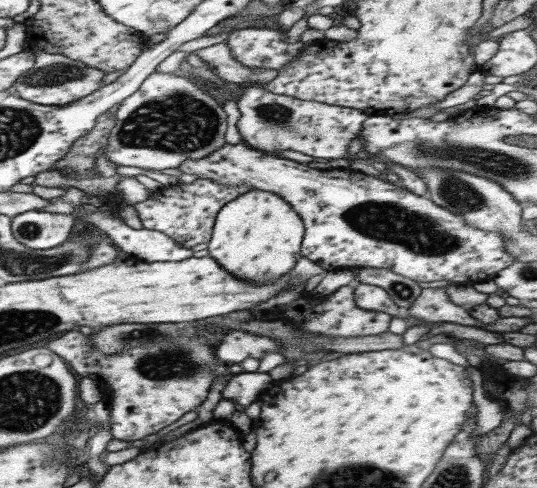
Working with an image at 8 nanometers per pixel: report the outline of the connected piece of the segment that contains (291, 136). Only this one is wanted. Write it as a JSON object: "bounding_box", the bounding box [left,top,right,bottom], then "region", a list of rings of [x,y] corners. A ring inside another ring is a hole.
{"bounding_box":[235,84,367,160],"region":[[[244,84],[242,94],[235,103],[240,113],[236,127],[242,143],[251,149],[265,154],[276,155],[279,158],[282,158],[283,151],[298,152],[316,160],[346,158],[350,141],[358,136],[363,126],[363,121],[367,118],[367,115],[363,112],[349,107],[338,107],[332,104],[274,95],[266,91],[262,85],[256,84]]]}

